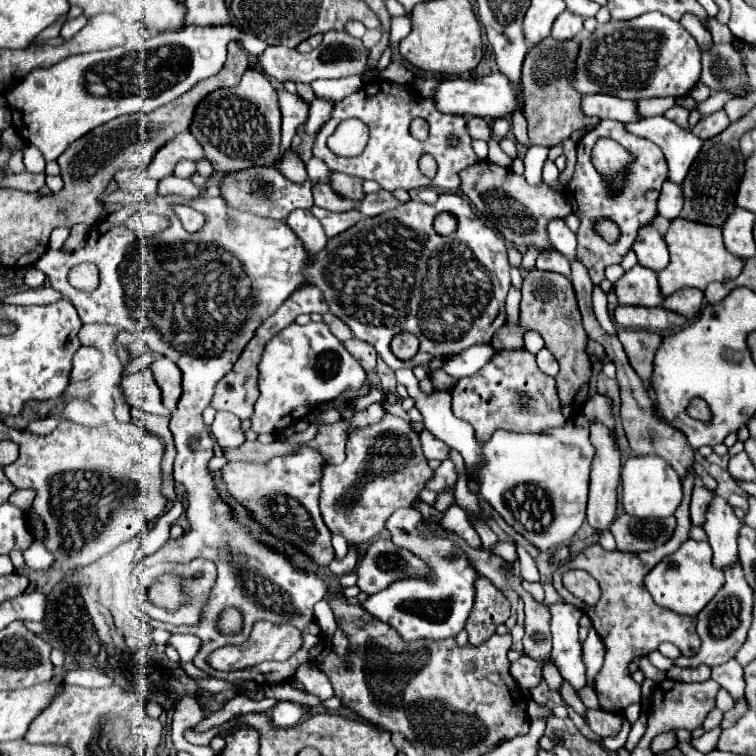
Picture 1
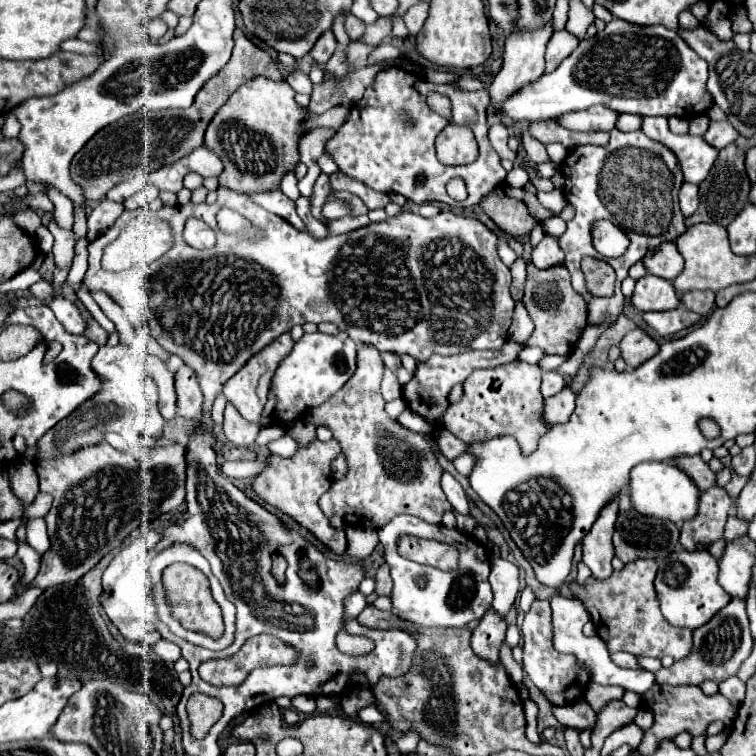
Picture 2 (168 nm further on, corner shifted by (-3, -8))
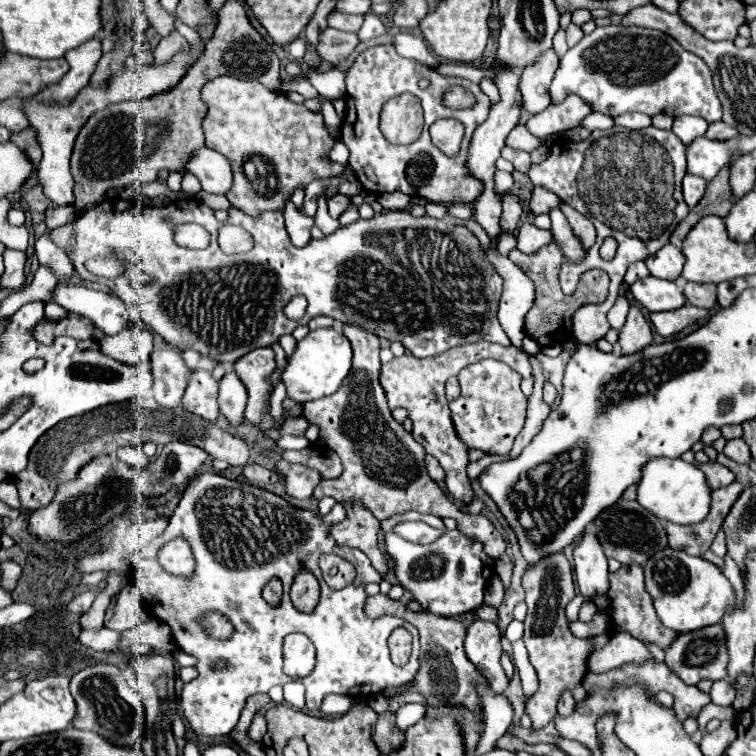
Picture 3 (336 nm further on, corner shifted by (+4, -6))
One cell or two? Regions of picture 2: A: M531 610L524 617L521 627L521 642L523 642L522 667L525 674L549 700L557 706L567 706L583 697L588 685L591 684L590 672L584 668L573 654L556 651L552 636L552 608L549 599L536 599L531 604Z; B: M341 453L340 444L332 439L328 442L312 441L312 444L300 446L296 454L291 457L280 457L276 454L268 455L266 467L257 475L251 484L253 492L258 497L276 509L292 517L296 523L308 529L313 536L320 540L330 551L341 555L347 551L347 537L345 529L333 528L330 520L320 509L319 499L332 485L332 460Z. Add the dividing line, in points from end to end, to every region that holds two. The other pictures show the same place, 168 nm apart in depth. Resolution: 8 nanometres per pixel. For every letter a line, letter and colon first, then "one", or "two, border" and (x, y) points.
A: one
B: one

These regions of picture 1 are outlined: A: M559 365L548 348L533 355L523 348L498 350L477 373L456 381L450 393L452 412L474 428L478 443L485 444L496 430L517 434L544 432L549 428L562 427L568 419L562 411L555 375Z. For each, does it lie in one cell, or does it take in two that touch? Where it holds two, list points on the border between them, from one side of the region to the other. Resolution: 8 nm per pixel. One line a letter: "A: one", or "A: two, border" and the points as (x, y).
A: two, border (536, 355), (535, 361), (537, 365), (546, 374), (554, 377)

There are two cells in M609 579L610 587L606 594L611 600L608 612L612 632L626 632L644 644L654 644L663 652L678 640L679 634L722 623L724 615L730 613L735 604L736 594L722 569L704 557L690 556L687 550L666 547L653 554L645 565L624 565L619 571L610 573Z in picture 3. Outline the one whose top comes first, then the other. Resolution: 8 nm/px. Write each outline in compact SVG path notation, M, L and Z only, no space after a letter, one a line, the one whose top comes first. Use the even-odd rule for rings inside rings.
M671 547L659 550L653 554L652 558L649 558L648 562L645 562L645 565L642 565L642 571L647 592L653 599L657 617L666 628L679 634L698 631L706 626L722 623L724 615L730 613L732 605L735 604L736 594L734 594L731 582L723 575L722 569L704 557L690 556L687 550L675 550Z
M624 565L620 567L619 571L610 573L609 579L610 587L606 594L611 600L608 612L611 618L612 632L626 632L644 644L654 644L666 652L678 640L679 633L666 628L657 617L653 599L647 592L642 565Z

